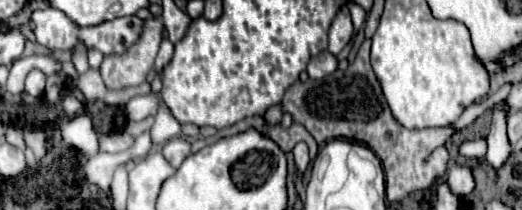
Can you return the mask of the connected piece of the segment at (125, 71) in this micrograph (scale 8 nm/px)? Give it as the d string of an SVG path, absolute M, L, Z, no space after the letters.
M156 18L146 20L140 40L124 54L110 54L104 58L100 74L108 90L122 90L138 86L146 80L158 46L162 42L162 22Z

